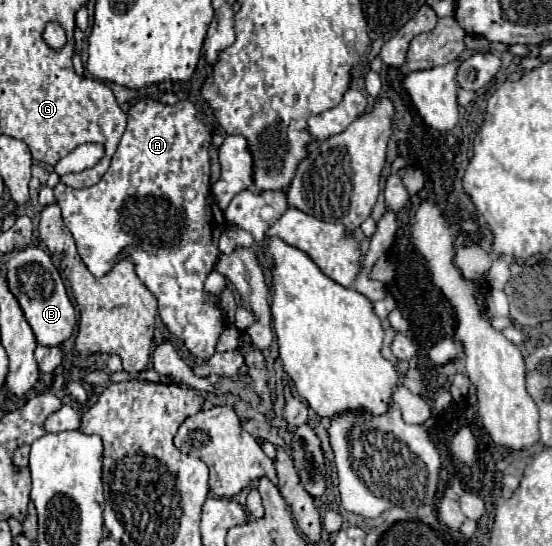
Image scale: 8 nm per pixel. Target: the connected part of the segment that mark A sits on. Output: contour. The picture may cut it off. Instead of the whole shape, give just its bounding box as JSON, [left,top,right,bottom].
[54,100,226,360]

